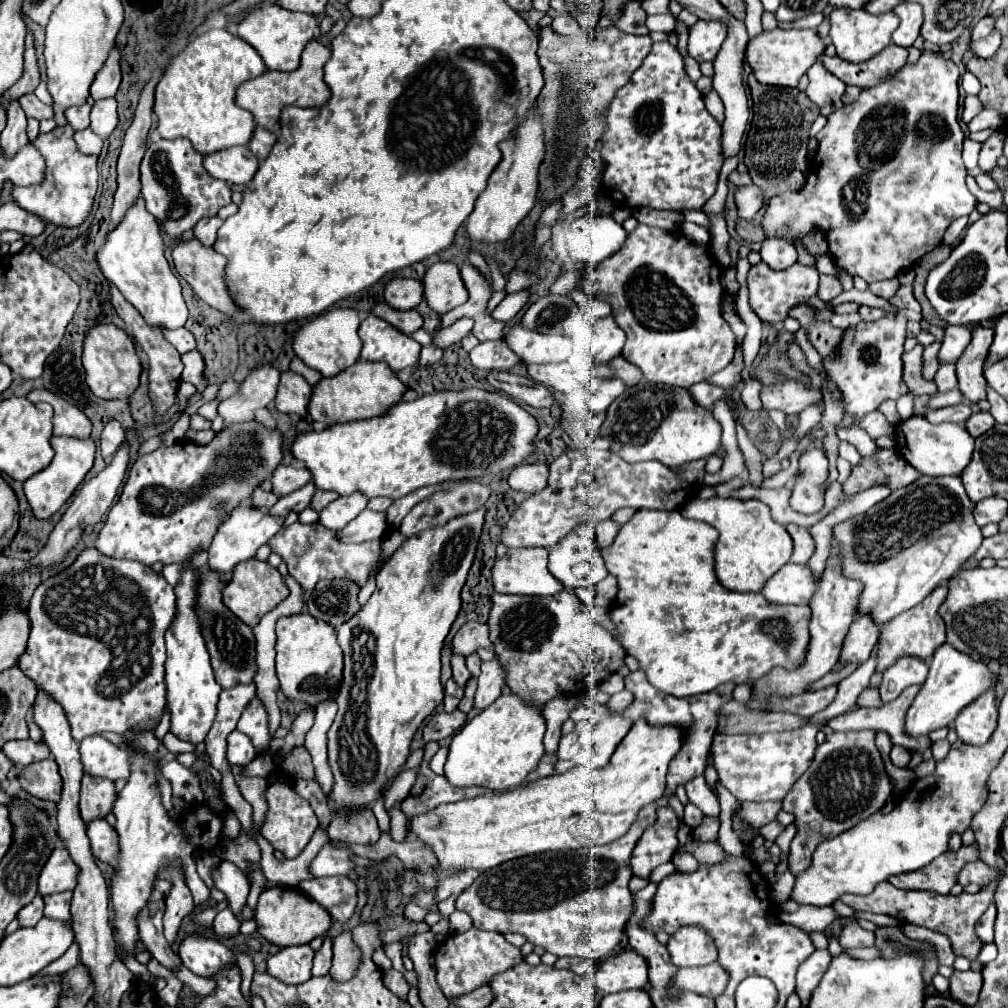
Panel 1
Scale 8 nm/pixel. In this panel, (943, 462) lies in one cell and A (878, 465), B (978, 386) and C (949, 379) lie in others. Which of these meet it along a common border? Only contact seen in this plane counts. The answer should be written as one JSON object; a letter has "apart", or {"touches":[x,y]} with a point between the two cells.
{"A":{"touches":[907,461]},"B":"apart","C":"apart"}

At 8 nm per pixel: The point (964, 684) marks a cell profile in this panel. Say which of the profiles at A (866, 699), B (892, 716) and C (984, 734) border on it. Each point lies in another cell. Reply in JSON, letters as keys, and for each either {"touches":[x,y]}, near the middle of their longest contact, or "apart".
{"A":"apart","B":{"touches":[905,718]},"C":{"touches":[970,704]}}

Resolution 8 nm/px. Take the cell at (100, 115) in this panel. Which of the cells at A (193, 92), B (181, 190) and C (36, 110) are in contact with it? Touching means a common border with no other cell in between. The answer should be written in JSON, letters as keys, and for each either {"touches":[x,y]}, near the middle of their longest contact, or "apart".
{"A":"apart","B":"apart","C":"apart"}

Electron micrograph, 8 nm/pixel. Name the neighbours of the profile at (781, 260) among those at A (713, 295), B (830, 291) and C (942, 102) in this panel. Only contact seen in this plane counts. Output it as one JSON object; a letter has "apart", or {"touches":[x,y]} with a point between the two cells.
{"A":"apart","B":"apart","C":{"touches":[780,237]}}

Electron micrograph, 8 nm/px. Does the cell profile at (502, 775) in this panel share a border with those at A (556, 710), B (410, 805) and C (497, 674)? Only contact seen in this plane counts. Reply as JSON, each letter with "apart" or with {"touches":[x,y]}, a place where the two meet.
{"A":{"touches":[545,729]},"B":{"touches":[463,786]},"C":{"touches":[491,703]}}

